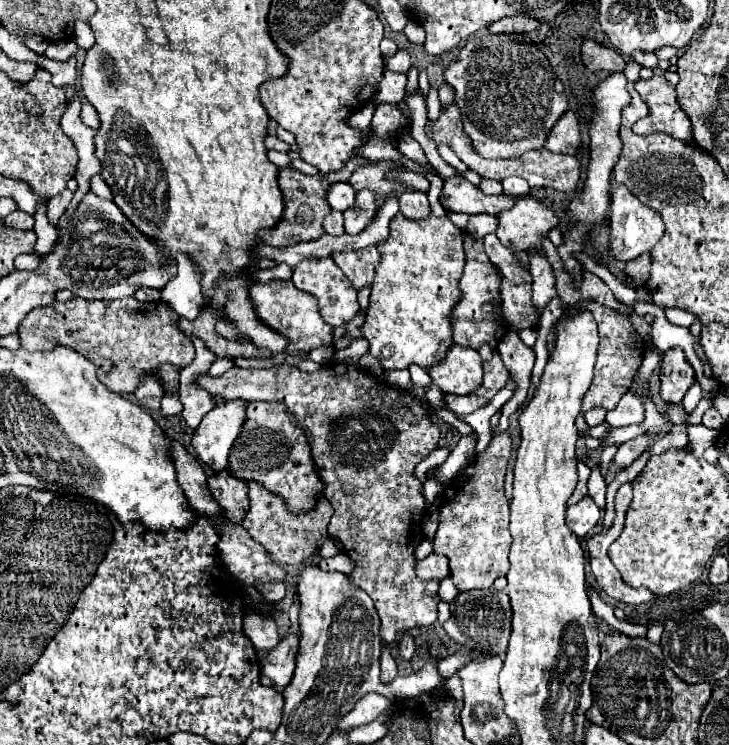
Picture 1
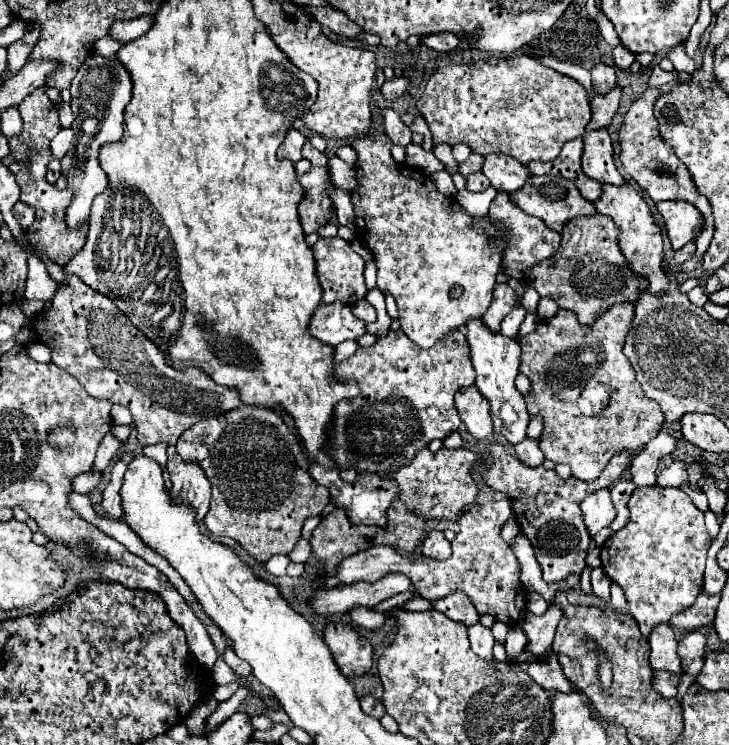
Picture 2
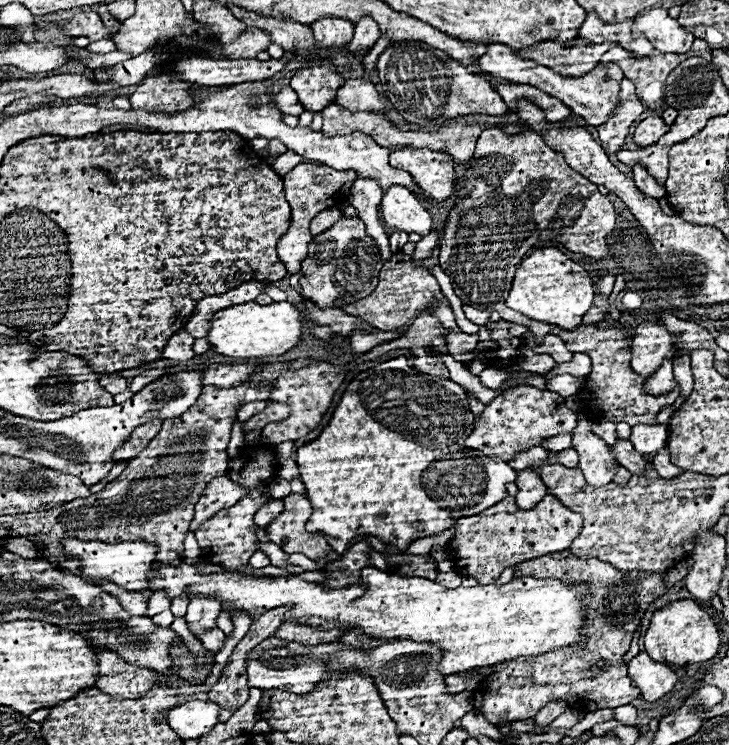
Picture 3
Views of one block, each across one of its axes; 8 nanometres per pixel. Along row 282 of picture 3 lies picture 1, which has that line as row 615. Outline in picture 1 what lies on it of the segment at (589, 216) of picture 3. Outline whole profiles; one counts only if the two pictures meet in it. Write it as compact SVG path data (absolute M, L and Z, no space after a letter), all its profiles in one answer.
M494 590L460 592L450 607L448 603L441 601L437 609L438 621L444 623L444 630L448 632L448 636L456 640L458 644L462 644L464 648L478 650L484 654L504 654L506 652L506 644L510 636L510 620L512 620L508 594L494 592Z

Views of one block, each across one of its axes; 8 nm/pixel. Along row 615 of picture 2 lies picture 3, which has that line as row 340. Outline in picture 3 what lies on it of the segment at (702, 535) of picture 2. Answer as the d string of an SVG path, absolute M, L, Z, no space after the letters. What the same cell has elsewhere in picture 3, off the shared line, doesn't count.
M644 320L634 328L632 336L632 370L640 376L652 376L668 356L668 352L678 352L676 342L680 334L668 332L660 322Z

